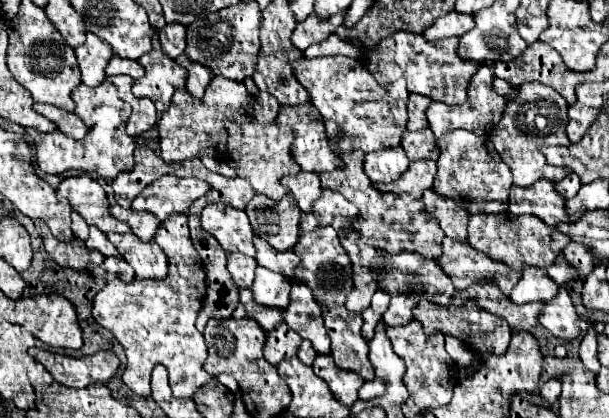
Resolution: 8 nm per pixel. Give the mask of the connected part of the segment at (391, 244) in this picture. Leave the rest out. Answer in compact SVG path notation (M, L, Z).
M337 152L337 154L343 158L345 168L323 172L319 174L319 178L321 178L321 188L341 192L349 202L353 202L359 208L359 216L351 222L351 228L345 228L345 232L357 232L363 238L363 242L373 244L389 254L417 252L423 258L439 262L441 242L445 234L443 230L439 230L439 222L435 222L435 218L433 220L427 218L427 210L423 210L423 200L419 198L407 202L397 194L377 190L363 170L363 158L365 158L363 152L349 152L349 154Z

